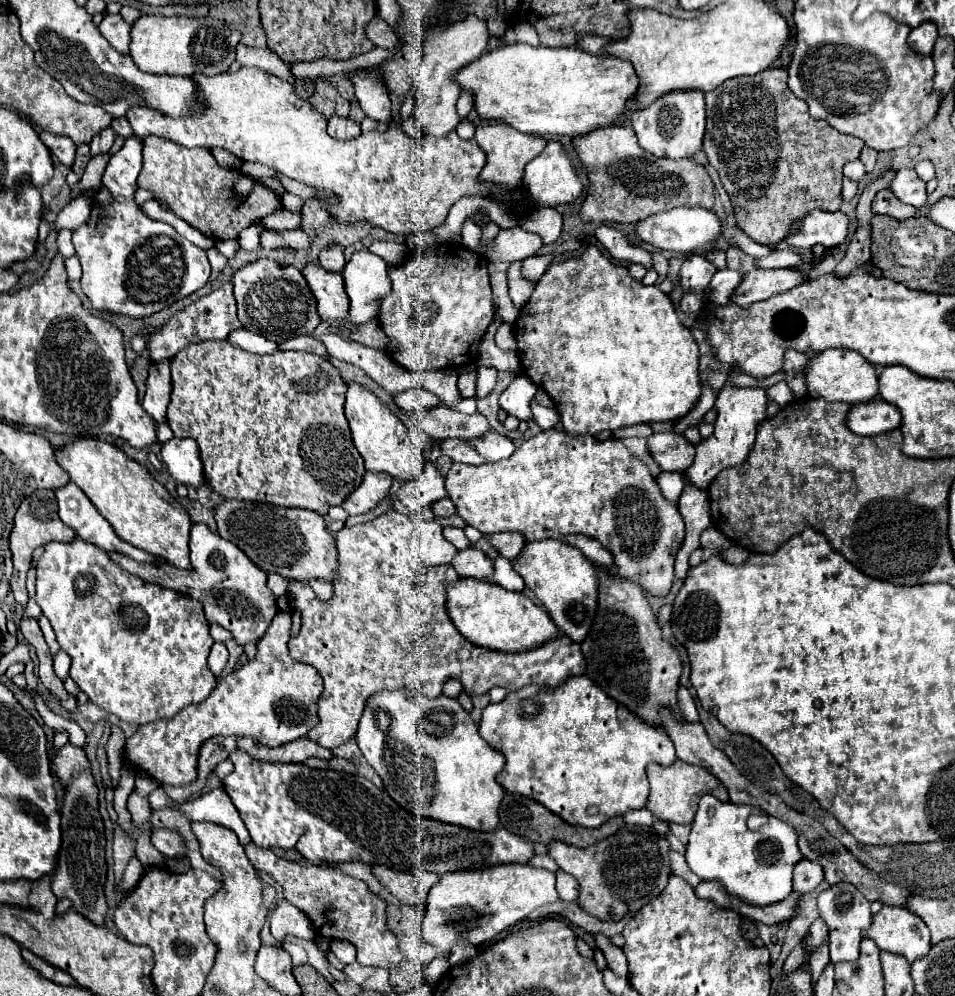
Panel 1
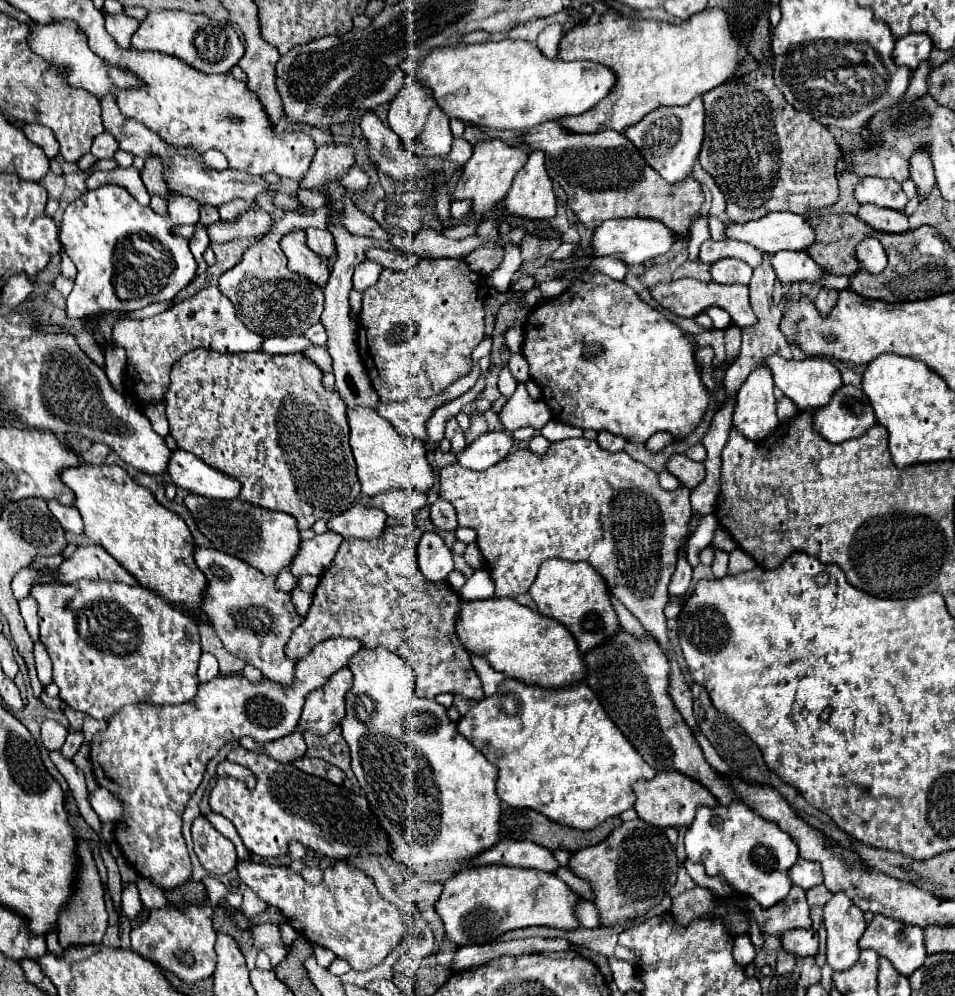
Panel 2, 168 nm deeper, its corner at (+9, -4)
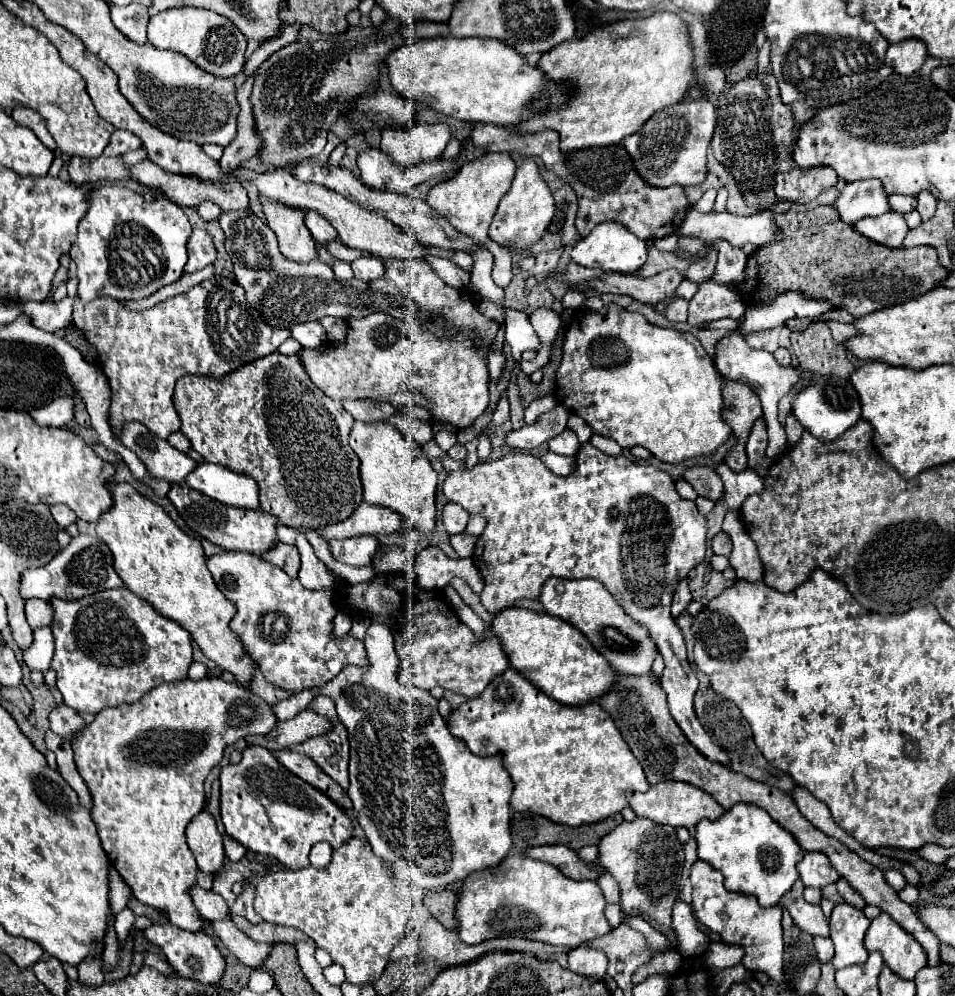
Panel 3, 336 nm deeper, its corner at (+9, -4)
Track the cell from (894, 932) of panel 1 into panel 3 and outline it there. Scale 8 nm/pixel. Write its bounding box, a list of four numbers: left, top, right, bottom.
[864,912,926,980]

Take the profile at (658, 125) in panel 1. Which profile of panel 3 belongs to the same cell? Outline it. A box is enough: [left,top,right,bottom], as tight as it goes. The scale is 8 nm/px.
[624,100,716,188]

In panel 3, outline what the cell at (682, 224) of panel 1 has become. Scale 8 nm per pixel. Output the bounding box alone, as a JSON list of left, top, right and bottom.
[572,222,648,274]

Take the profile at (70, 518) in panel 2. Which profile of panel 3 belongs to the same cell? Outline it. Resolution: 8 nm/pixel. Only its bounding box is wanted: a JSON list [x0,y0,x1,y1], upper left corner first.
[50,504,76,528]

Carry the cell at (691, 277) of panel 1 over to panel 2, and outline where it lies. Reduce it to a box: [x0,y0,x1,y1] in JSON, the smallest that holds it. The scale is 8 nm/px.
[688,216,710,260]

